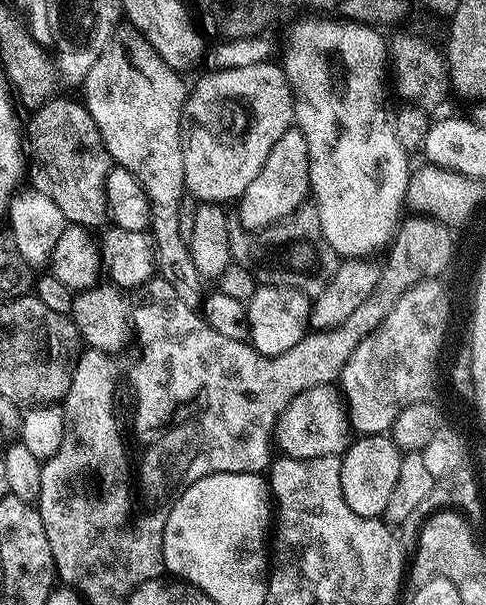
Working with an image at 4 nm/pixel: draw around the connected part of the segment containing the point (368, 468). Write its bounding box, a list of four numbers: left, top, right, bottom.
[340,434,402,519]

